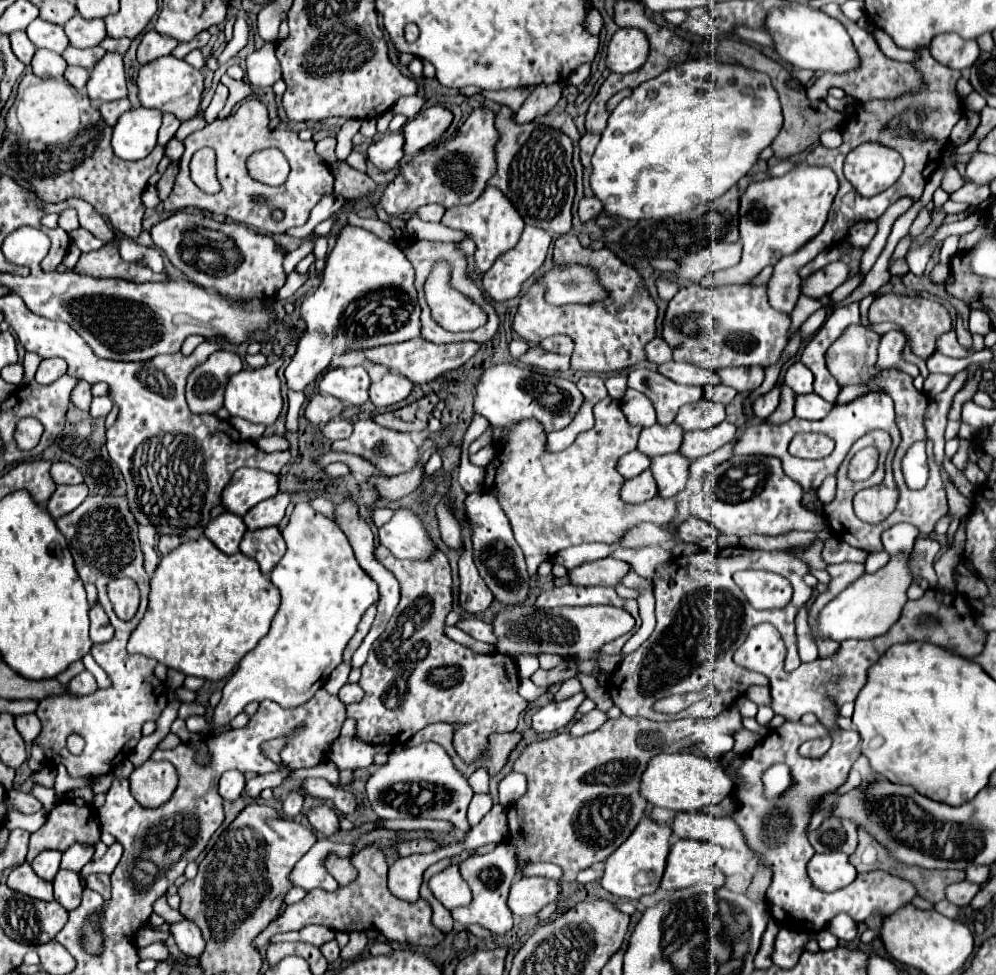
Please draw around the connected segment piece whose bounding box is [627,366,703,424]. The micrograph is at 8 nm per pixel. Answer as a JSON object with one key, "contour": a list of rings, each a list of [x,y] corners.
{"contour":[[[637,366],[631,370],[627,386],[645,394],[653,402],[659,424],[671,424],[681,406],[699,402],[703,398],[701,386],[675,384],[667,376],[645,366]]]}

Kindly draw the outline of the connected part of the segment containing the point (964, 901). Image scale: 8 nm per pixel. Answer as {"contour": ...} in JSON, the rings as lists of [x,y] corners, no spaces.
{"contour":[[[959,882],[959,884],[951,884],[947,888],[947,900],[955,906],[969,906],[973,896],[979,892],[979,886],[977,884],[971,884],[971,882]]]}

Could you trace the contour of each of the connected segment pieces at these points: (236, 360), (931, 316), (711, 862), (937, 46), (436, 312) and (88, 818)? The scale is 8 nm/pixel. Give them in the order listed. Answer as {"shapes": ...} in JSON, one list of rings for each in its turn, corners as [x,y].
{"shapes":[[[[217,350],[187,378],[187,404],[193,412],[215,414],[223,408],[223,392],[229,376],[239,372],[241,358],[233,352]]],[[[899,294],[879,296],[873,300],[873,304],[867,312],[867,318],[873,324],[877,324],[877,322],[899,324],[901,330],[909,336],[911,352],[915,356],[921,356],[921,358],[929,358],[933,354],[933,346],[935,346],[937,336],[951,330],[951,316],[945,310],[945,306],[939,304],[937,300],[929,300],[929,298],[921,298],[921,296],[899,296]]],[[[679,838],[667,856],[665,876],[661,880],[663,890],[679,890],[695,886],[717,864],[721,848],[711,842]]],[[[939,34],[931,42],[931,54],[937,62],[951,66],[955,70],[971,68],[971,64],[979,58],[977,40],[965,40],[959,34]]],[[[441,262],[429,276],[425,284],[425,296],[429,304],[433,318],[451,332],[461,330],[473,330],[485,324],[485,312],[475,306],[472,300],[453,290],[449,284],[449,266]]],[[[61,800],[49,814],[47,822],[31,834],[27,862],[31,862],[43,850],[65,852],[71,844],[95,844],[99,842],[101,828],[93,806],[77,806],[69,800]]]]}

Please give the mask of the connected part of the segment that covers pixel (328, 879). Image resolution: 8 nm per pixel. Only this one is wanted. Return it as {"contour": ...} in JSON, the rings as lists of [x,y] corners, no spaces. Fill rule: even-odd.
{"contour":[[[335,836],[335,840],[327,840],[327,838],[319,838],[313,848],[295,864],[295,870],[291,870],[289,880],[293,886],[303,888],[303,890],[315,890],[315,888],[323,888],[323,890],[337,890],[339,884],[335,882],[333,876],[329,876],[327,868],[325,868],[325,856],[327,852],[339,850],[337,844],[347,844],[349,840],[343,840],[341,836]]]}

